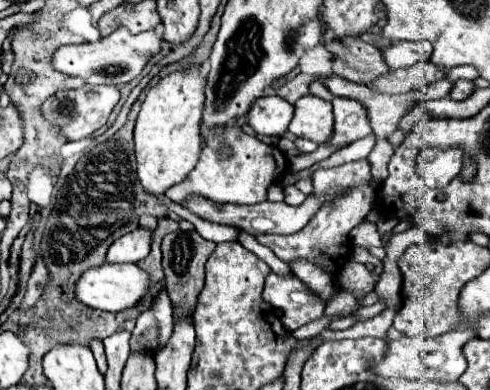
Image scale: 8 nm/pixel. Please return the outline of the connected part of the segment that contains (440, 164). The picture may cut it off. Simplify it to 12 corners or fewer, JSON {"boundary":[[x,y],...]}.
{"boundary":[[421,149],[417,173],[431,189],[453,181],[461,149]]}

